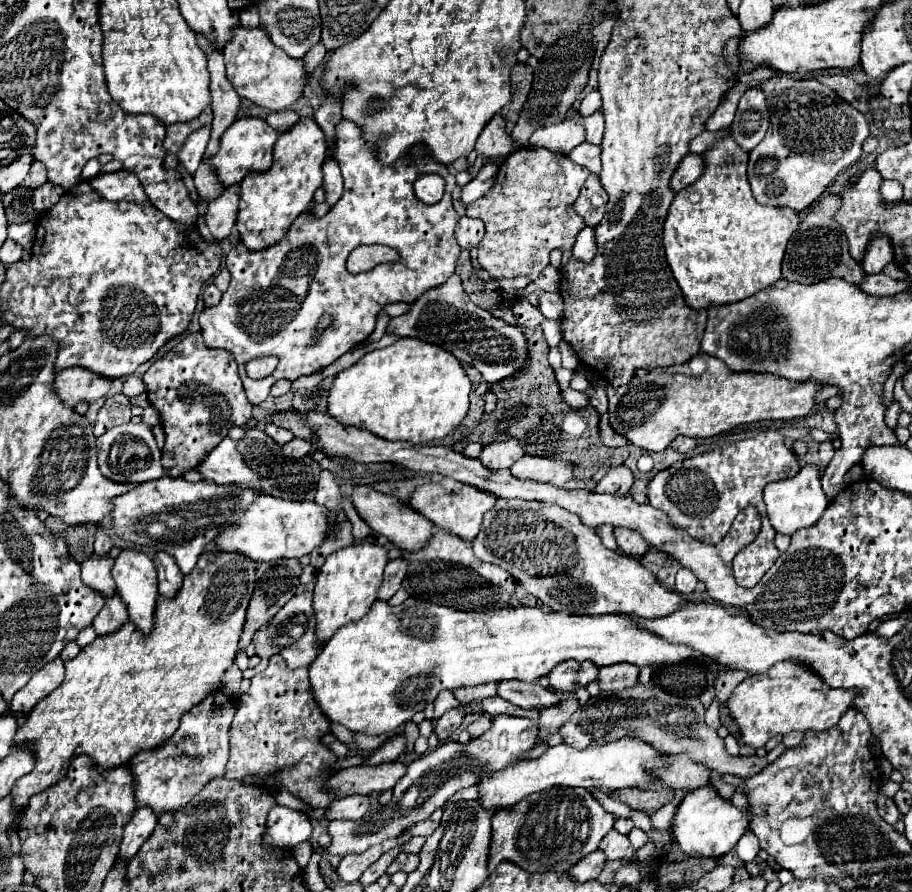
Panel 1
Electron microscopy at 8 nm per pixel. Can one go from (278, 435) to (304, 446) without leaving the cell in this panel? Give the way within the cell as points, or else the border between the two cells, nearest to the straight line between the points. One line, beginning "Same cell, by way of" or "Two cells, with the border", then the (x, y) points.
Two cells, with the border (281, 446), (285, 445), (285, 443), (288, 443), (289, 441), (291, 441), (291, 439), (294, 438)

